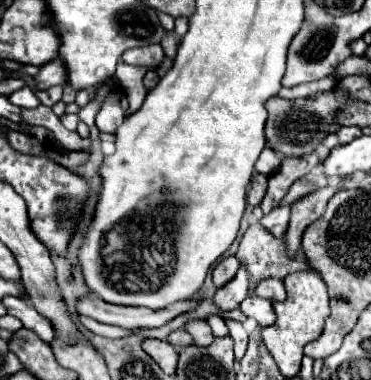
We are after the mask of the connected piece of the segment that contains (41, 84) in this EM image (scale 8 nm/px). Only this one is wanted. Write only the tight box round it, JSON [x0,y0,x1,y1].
[33,58,65,90]

